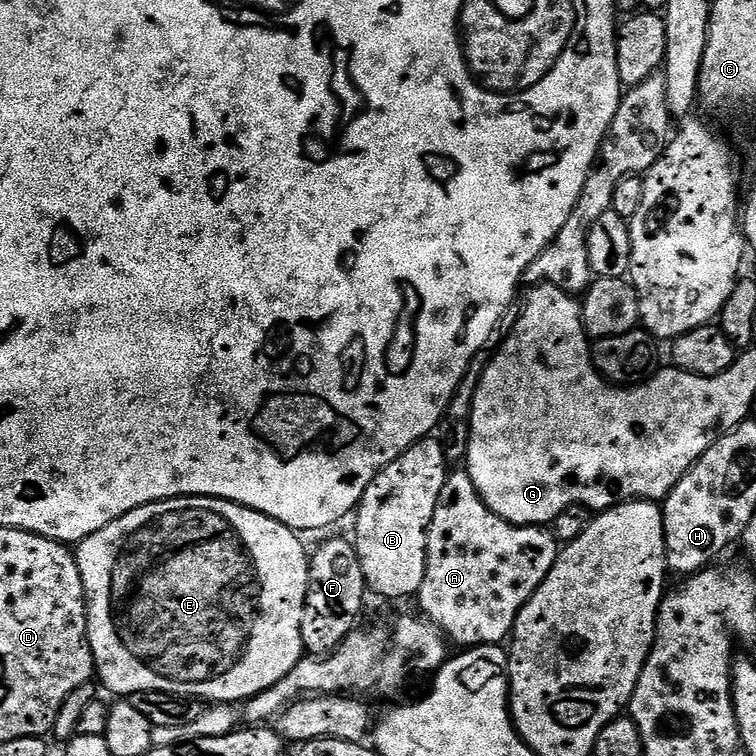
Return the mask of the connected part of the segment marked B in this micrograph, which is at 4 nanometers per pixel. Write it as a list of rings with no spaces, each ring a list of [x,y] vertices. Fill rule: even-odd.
[[[425,438],[419,440],[413,448],[408,448],[394,462],[390,462],[390,466],[381,470],[372,479],[370,486],[366,486],[366,494],[362,494],[360,506],[354,513],[354,543],[369,593],[377,592],[388,600],[404,600],[407,596],[415,597],[419,593],[422,578],[426,574],[428,531],[432,525],[434,510],[438,506],[438,494],[442,494],[442,486],[449,471],[448,456],[444,453],[443,446],[436,438]]]

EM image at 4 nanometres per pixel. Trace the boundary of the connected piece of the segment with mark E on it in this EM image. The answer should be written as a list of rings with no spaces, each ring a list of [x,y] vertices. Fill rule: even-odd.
[[[179,496],[173,500],[159,500],[157,504],[130,510],[130,514],[98,530],[98,534],[90,534],[90,538],[75,545],[74,555],[82,574],[84,599],[88,606],[87,639],[92,647],[98,680],[100,676],[99,683],[104,683],[116,698],[131,698],[135,692],[169,692],[171,696],[195,696],[213,705],[236,706],[282,682],[282,678],[286,678],[286,674],[290,674],[290,670],[294,670],[306,655],[300,623],[308,589],[310,556],[307,551],[304,553],[304,544],[300,540],[303,539],[282,522],[252,508],[243,508],[240,504],[213,496]]]

